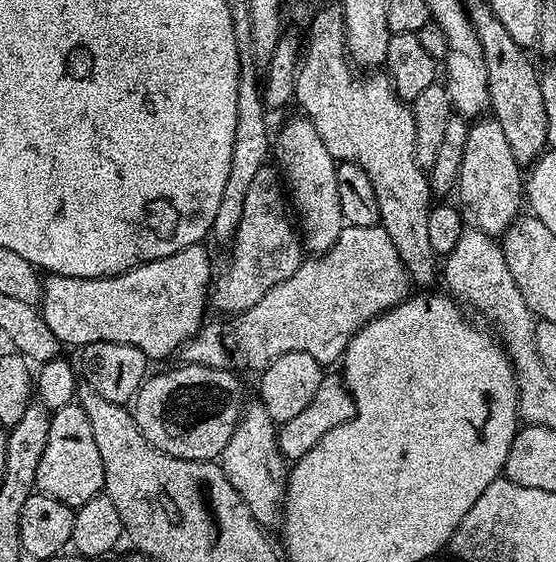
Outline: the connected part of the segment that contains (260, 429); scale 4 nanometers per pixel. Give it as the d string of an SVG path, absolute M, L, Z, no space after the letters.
M259 402L249 403L245 407L230 442L226 442L226 450L218 457L218 463L223 466L226 478L230 478L230 486L238 490L242 502L250 506L250 514L265 529L281 523L284 514L284 497L288 494L289 461L280 452L280 443L276 437L278 425Z

